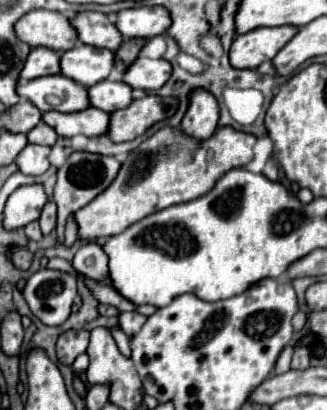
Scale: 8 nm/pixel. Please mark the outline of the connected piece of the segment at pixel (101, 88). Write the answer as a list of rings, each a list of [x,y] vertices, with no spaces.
[[[115,66],[114,69],[116,70],[113,70],[105,81],[89,87],[91,105],[97,109],[103,109],[107,113],[113,113],[117,109],[125,109],[133,101],[133,95],[131,95],[133,89],[122,80],[124,73],[117,71]]]

